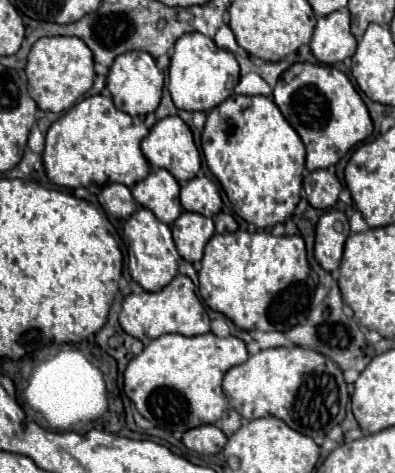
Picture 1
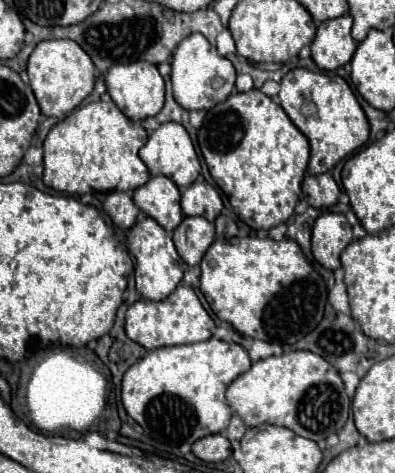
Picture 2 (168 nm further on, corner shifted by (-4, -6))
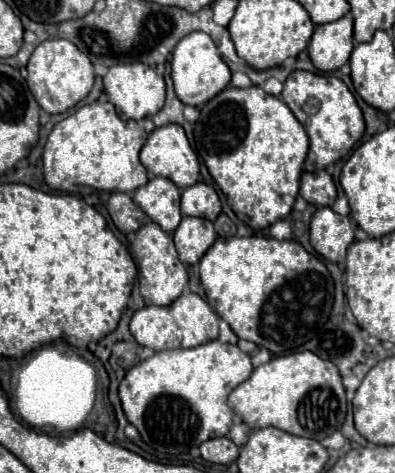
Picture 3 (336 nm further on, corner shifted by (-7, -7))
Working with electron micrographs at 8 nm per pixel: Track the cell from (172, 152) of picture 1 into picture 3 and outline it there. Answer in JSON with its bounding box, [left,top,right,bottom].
[139,124,199,188]

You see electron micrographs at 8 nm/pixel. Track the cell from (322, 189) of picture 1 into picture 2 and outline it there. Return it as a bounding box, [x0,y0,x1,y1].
[302,173,340,209]

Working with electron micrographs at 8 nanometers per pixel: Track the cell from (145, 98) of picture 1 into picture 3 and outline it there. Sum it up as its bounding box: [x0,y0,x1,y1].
[103,62,165,120]

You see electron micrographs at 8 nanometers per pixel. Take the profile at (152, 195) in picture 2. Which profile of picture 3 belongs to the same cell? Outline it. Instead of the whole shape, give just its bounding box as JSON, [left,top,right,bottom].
[133,178,181,234]

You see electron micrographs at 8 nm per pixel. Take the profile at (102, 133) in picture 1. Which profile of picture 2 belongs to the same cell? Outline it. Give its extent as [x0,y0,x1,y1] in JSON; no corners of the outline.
[44,103,150,195]

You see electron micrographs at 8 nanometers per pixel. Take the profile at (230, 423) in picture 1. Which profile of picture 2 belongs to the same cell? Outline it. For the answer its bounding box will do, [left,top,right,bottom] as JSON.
[224,415,246,441]

